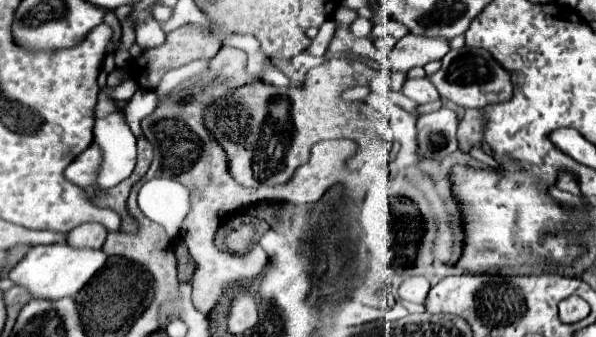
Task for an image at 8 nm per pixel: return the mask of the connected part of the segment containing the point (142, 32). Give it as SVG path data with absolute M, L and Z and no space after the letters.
M148 19L148 21L142 21L136 25L136 43L142 47L142 49L150 49L150 47L156 47L164 41L166 33L162 31L160 23L156 19Z

